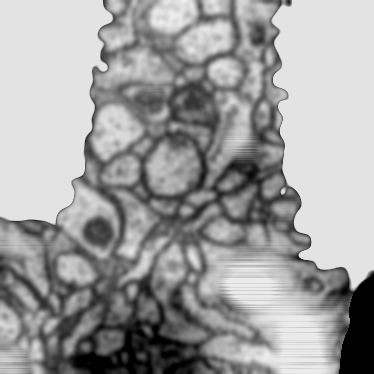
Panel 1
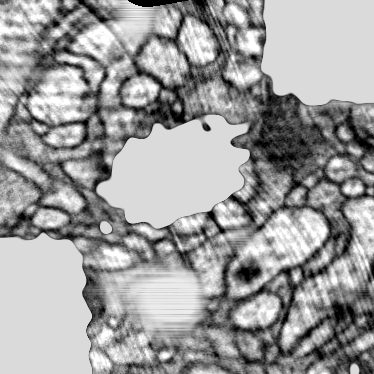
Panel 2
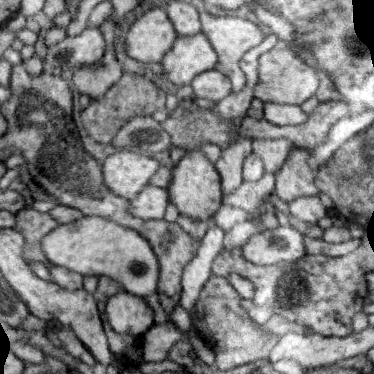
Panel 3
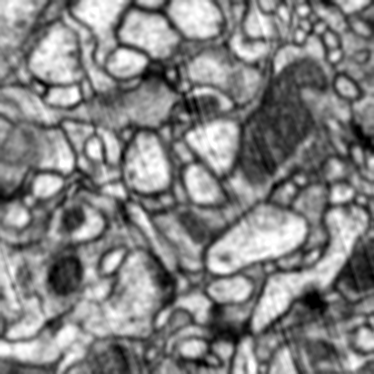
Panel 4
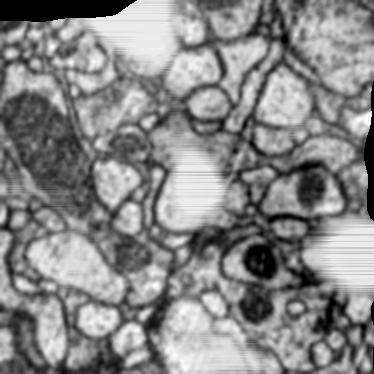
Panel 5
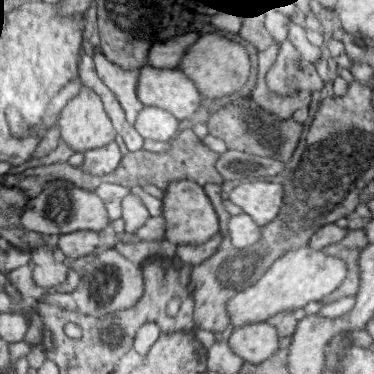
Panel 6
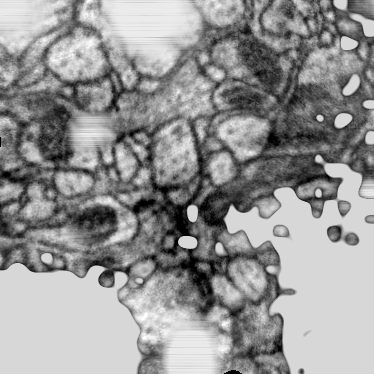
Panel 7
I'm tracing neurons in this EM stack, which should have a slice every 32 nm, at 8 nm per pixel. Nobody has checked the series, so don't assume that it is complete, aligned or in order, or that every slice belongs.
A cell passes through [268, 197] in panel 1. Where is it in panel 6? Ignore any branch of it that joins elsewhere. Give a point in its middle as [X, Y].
[60, 209]

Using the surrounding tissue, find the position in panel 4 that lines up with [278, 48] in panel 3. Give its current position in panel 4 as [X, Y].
[61, 26]

